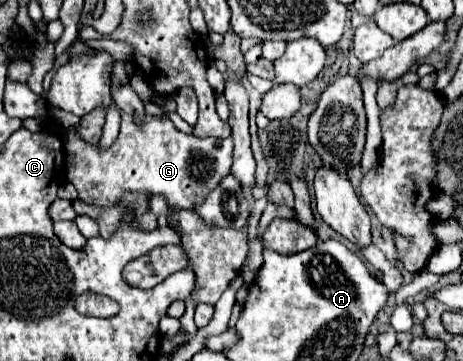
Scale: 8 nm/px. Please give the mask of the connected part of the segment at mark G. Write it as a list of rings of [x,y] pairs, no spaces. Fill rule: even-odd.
[[[122,113],[120,135],[108,151],[89,146],[76,131],[68,129],[64,149],[69,159],[67,181],[74,181],[78,198],[90,205],[112,207],[120,203],[126,191],[146,193],[148,197],[162,195],[168,205],[168,225],[178,231],[182,211],[198,211],[206,195],[230,173],[232,141],[228,139],[198,139],[196,135],[180,133],[168,117],[146,117],[144,127],[136,127],[130,115]]]

